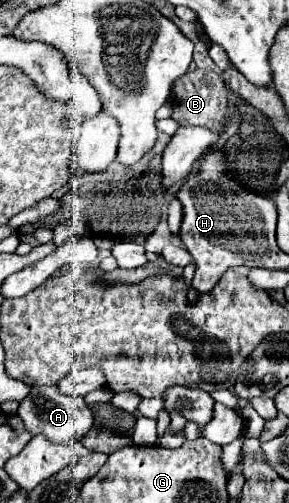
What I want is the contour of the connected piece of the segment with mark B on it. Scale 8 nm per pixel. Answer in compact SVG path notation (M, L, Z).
M194 69L188 71L182 79L174 83L174 95L172 95L172 119L180 125L198 125L206 127L218 133L224 133L226 129L222 127L224 115L228 109L228 93L226 85L216 71L206 71L206 69Z

